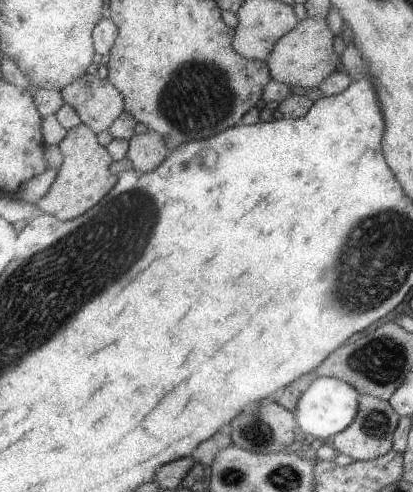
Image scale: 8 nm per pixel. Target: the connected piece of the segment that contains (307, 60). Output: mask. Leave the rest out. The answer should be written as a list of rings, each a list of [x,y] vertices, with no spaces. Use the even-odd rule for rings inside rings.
[[[307,17],[289,34],[286,34],[268,58],[275,81],[295,89],[319,88],[335,71],[342,68],[341,56],[335,50],[335,32],[326,18]]]

